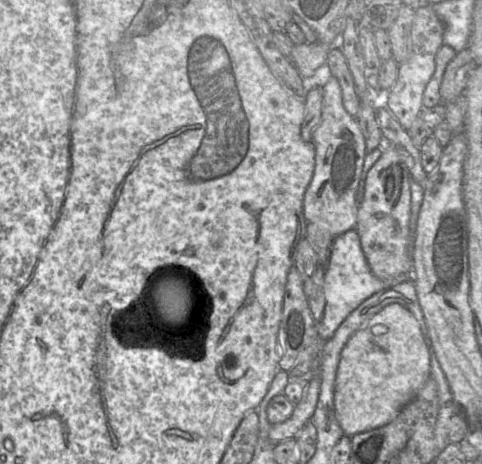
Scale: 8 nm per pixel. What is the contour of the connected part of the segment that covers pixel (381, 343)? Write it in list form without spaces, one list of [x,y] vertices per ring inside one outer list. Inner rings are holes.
[[[398,303],[375,314],[347,341],[336,357],[333,398],[336,419],[346,436],[394,420],[431,376],[431,359],[420,324]]]

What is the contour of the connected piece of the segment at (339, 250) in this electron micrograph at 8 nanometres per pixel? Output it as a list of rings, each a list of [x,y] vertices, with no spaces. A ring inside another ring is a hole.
[[[349,230],[335,237],[324,276],[325,309],[321,320],[316,323],[320,338],[329,339],[348,315],[364,300],[407,280],[413,280],[412,271],[388,279],[375,276],[368,265],[359,235],[355,230]]]

